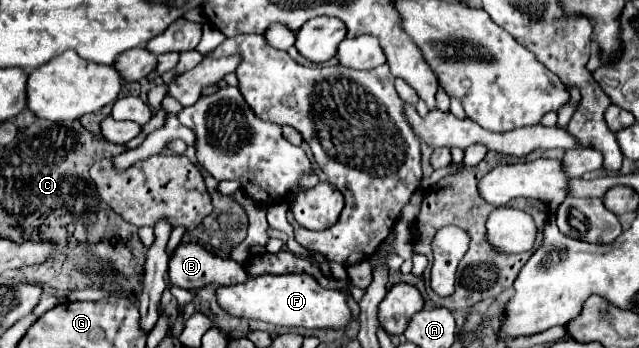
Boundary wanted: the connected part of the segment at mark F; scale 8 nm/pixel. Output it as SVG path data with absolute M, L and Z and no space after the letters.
M263 274L247 280L245 284L235 284L235 286L221 286L217 290L217 300L221 306L233 314L233 316L243 316L243 318L255 318L263 320L273 326L287 326L287 328L345 328L351 320L351 308L349 308L349 298L351 290L347 288L345 294L337 290L327 290L319 286L311 274Z

